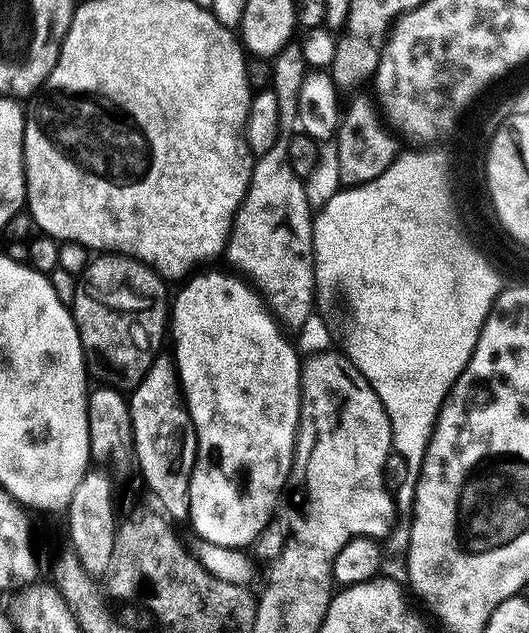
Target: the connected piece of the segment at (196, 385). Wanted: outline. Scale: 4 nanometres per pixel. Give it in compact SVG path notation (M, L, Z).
M231 271L199 272L189 275L179 285L180 293L177 296L175 293L170 304L170 340L176 343L176 372L196 428L196 461L188 487L188 520L199 539L213 541L223 548L244 550L254 544L259 532L272 520L272 512L281 503L291 472L296 429L300 426L302 356L297 345L284 337L285 329L247 279Z

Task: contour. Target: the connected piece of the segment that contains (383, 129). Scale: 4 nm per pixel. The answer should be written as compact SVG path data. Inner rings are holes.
M356 96L349 104L347 101L340 118L340 130L334 137L336 164L340 167L340 176L344 179L345 185L370 182L396 161L398 147L396 148L395 134L397 133L387 126L389 127L375 99L372 101L368 96Z

